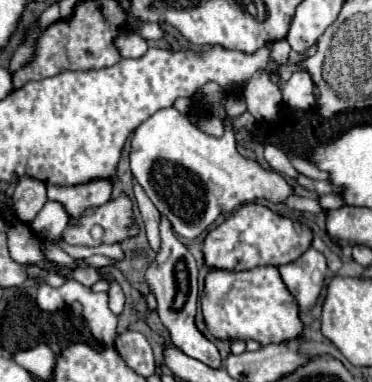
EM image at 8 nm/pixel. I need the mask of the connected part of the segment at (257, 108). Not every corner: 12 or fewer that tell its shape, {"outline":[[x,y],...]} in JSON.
{"outline":[[266,71],[248,81],[248,111],[258,121],[278,119],[282,91]]}

